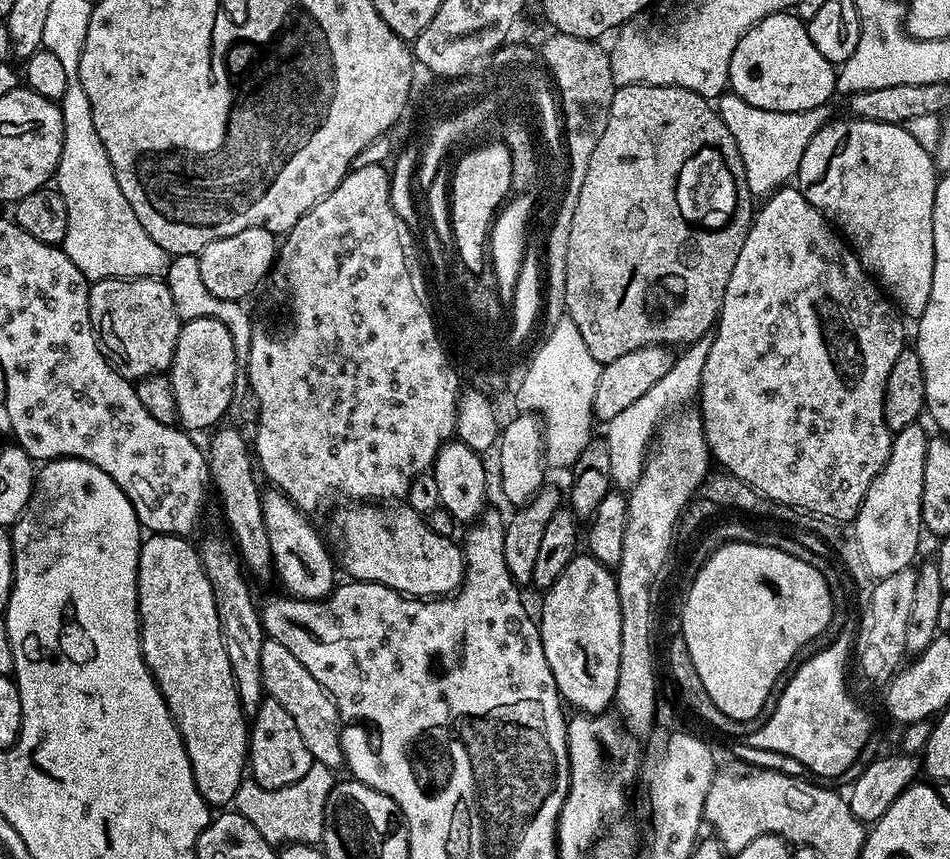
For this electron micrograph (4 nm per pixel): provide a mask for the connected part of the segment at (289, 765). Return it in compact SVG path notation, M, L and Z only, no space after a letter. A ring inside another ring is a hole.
M265 698L262 706L258 706L258 714L251 717L250 731L248 733L248 763L251 779L255 780L258 786L278 790L280 787L288 787L298 782L313 762L310 750L306 750L306 742L302 742L302 733L298 731L298 725L294 718L282 707L282 702L271 698Z

